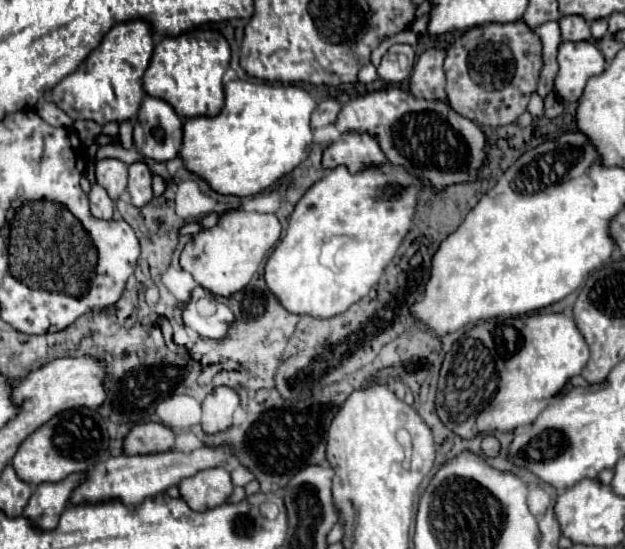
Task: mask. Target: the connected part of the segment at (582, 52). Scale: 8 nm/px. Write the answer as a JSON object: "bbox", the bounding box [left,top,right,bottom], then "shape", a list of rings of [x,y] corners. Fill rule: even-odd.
{"bbox":[555,41,605,101],"shape":[[[563,41],[557,53],[557,63],[555,91],[563,101],[579,101],[585,83],[605,69],[603,53],[591,41]]]}

